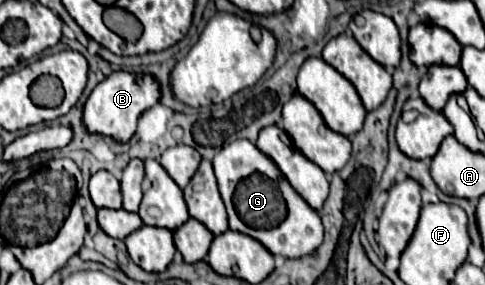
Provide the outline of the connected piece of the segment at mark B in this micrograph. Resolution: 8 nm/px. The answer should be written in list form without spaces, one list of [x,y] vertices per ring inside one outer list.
[[[113,71],[89,95],[83,111],[83,123],[91,133],[101,133],[117,141],[129,141],[137,129],[137,119],[141,117],[141,113],[153,107],[159,99],[161,99],[161,89],[159,89],[159,81],[153,75]]]

